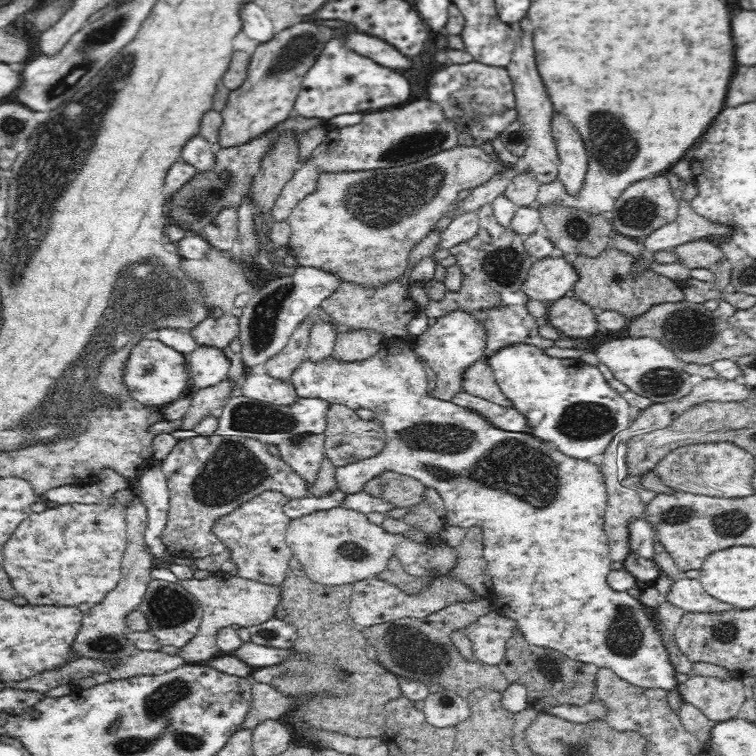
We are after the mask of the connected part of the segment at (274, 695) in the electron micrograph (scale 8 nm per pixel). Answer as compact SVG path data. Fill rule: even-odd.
M254 682L252 685L252 700L250 712L242 723L242 729L253 729L265 720L278 720L291 708L292 697L280 693L270 683Z

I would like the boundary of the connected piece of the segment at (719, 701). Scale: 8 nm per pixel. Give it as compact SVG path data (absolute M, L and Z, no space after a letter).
M694 675L688 677L686 682L677 686L682 700L689 702L691 705L697 706L711 721L721 723L730 719L734 719L740 715L738 710L746 697L744 696L744 685L742 680L719 679L718 677L707 677L702 675Z

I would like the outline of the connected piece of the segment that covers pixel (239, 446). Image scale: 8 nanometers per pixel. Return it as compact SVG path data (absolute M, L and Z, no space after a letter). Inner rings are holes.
M200 435L178 440L162 461L167 476L170 504L162 541L167 552L182 559L218 558L225 552L224 544L214 534L218 518L230 514L242 502L268 490L279 490L284 496L309 496L309 486L283 459L268 453L267 445L244 435Z

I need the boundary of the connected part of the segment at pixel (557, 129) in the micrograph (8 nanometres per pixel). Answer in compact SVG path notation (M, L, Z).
M556 113L552 118L551 133L559 153L558 181L562 183L567 193L576 196L584 185L589 163L585 142L577 128L570 123L570 120L559 113Z

